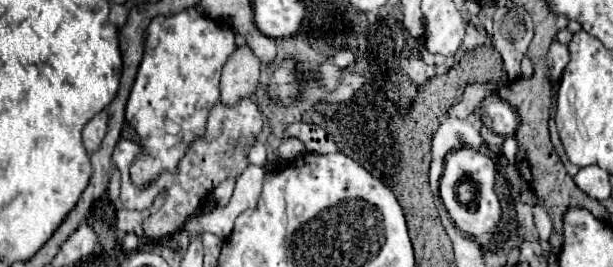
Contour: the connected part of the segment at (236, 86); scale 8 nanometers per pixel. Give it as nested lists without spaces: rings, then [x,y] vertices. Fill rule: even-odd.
[[[249,45],[237,47],[223,67],[221,101],[233,105],[239,97],[249,97],[259,83],[259,57]]]

